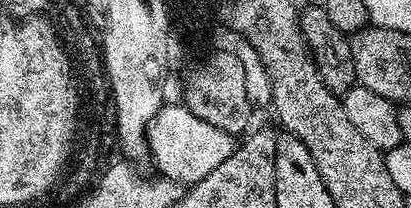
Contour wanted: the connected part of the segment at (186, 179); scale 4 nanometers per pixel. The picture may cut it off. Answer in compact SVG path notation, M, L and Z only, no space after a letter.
M162 104L149 125L149 157L157 164L156 172L160 176L177 181L182 187L192 187L233 153L235 137L227 131L219 131L219 127L211 127L211 123L203 123L203 119L186 109L184 104L169 104Z

